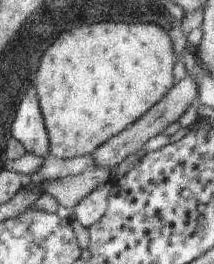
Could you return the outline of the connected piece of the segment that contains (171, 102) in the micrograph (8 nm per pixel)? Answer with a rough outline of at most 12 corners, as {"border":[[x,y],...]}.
{"border":[[186,75],[138,121],[90,155],[111,170],[198,102]]}

